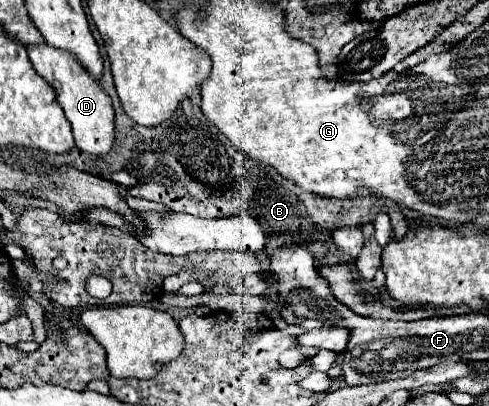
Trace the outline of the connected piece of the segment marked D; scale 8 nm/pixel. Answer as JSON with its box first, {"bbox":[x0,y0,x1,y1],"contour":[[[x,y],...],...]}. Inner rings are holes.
{"bbox":[27,43,115,155],"contour":[[[43,43],[43,45],[29,45],[27,53],[29,53],[29,59],[31,59],[35,71],[41,77],[45,77],[45,81],[49,81],[49,85],[55,89],[57,101],[63,107],[65,117],[69,119],[69,123],[73,127],[75,145],[89,155],[109,153],[113,147],[113,133],[115,133],[113,107],[111,107],[111,99],[103,91],[101,83],[95,81],[95,77],[91,77],[89,71],[85,71],[85,67],[77,59],[73,59],[73,53],[69,53],[69,51],[53,49],[51,45]]]}

